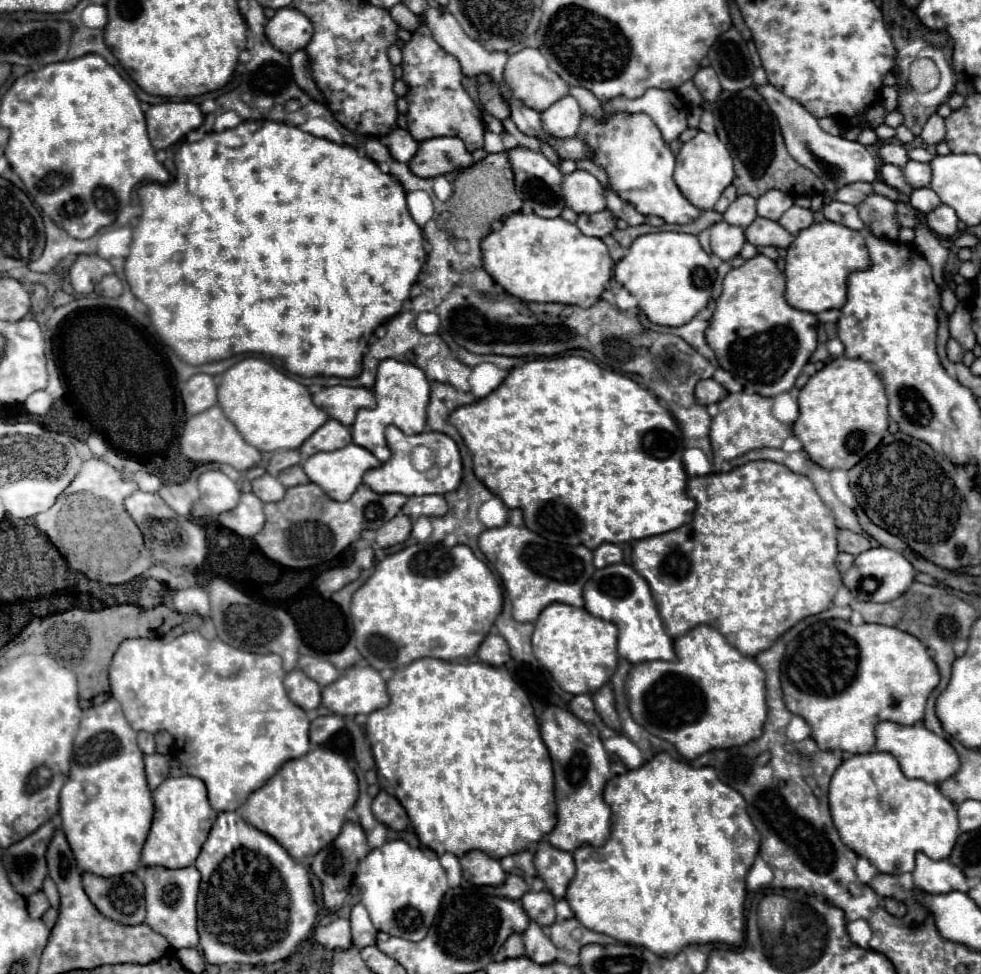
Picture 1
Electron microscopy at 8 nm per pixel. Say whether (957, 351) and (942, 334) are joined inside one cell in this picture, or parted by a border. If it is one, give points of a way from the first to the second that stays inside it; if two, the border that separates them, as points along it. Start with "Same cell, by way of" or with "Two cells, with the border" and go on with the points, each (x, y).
Two cells, with the border (950, 337), (946, 345), (946, 353), (947, 358), (951, 362), (955, 363)

